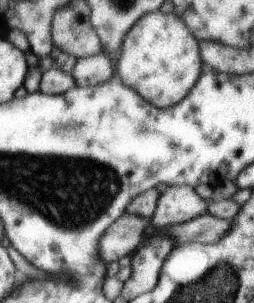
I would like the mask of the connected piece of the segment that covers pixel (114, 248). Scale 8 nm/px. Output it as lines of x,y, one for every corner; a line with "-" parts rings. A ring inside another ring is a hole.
125,213
120,216
116,222
112,222
112,226
108,226
104,236
98,240
98,258
102,258
107,266
124,256
132,256
146,240
144,234
148,222
149,220
136,214

